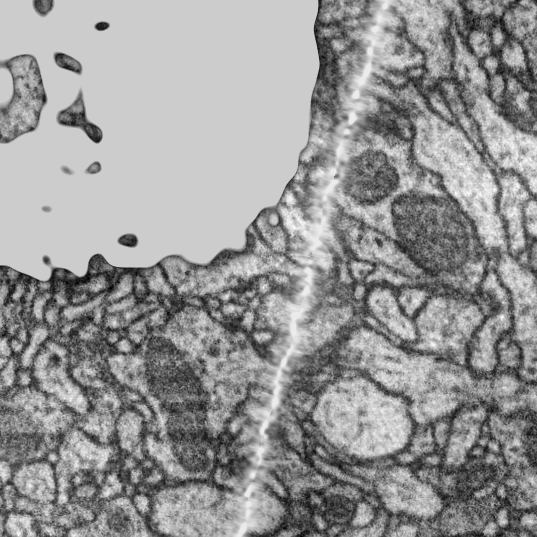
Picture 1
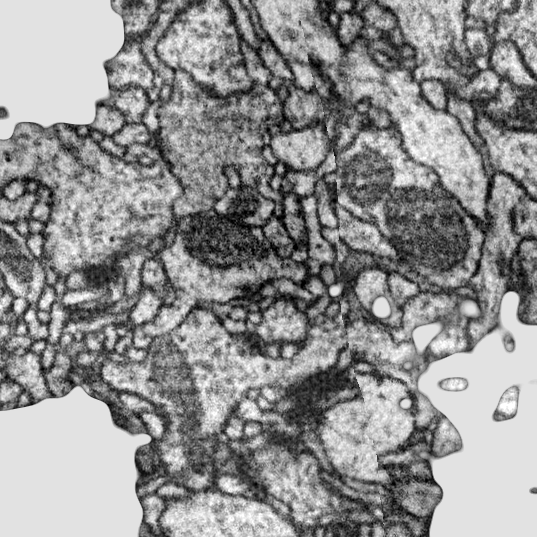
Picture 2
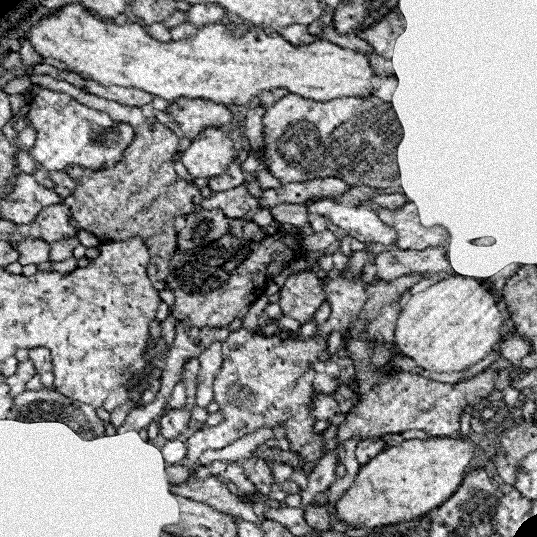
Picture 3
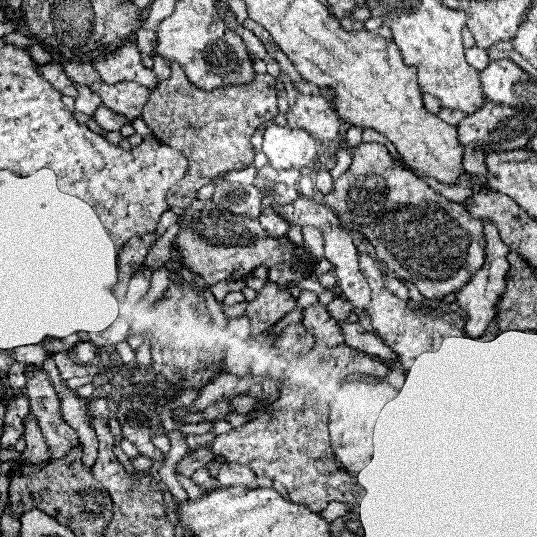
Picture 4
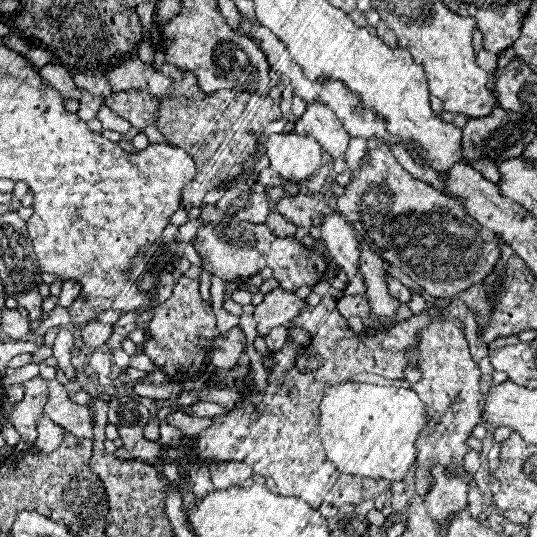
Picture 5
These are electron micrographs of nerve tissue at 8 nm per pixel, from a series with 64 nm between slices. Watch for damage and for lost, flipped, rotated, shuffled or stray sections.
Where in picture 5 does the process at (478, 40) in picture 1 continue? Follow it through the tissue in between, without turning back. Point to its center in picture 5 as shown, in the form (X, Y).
(487, 60)

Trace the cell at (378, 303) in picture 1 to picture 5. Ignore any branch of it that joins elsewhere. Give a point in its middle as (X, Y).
(336, 232)

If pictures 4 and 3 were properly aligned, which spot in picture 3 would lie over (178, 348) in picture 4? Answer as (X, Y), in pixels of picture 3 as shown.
(244, 393)

